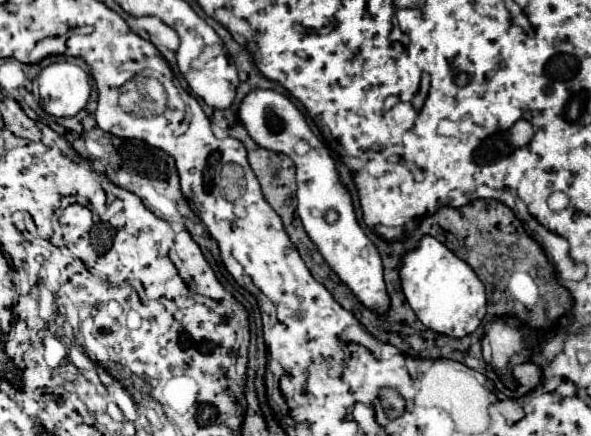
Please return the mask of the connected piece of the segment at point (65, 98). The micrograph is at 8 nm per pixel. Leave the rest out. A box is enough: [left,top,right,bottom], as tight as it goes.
[37,62,91,116]

